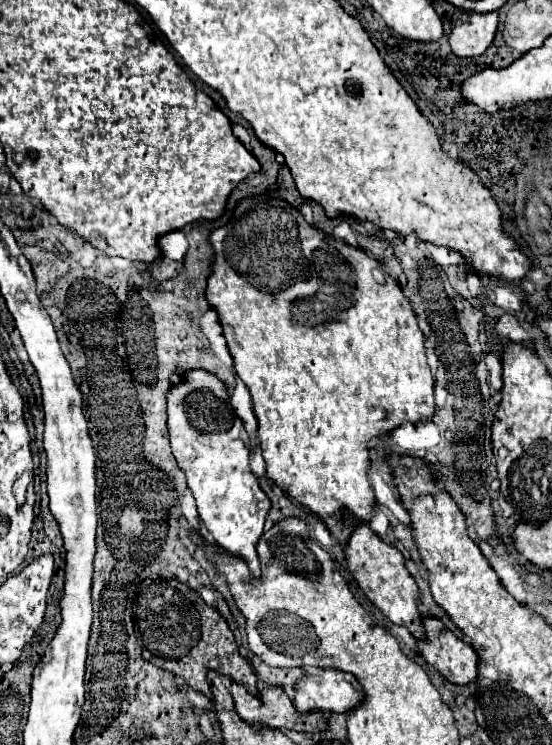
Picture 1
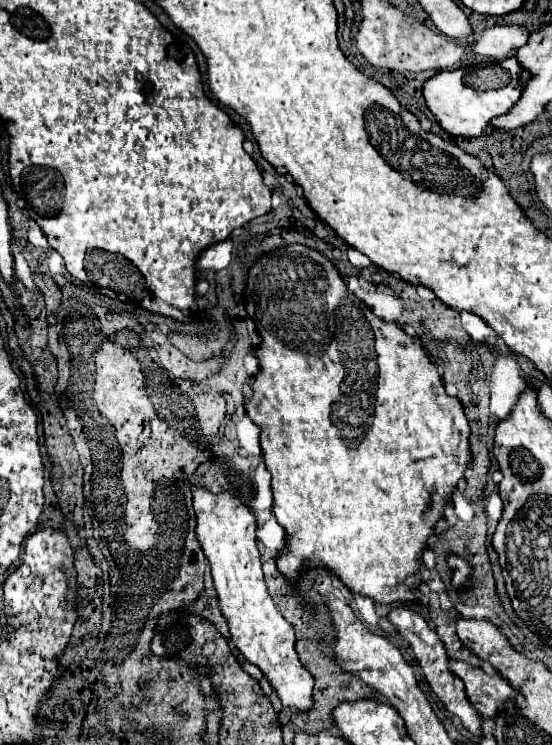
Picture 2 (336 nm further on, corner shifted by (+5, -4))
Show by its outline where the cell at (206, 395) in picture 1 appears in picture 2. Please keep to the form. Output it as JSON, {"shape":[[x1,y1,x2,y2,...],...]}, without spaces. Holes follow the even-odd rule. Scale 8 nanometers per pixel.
{"shape":[[193,486,193,506,197,514,197,538,211,564,219,608,229,622,231,642,249,664,261,668,269,684,275,688,279,700,287,708,299,712,311,710,313,676,299,662,299,656,295,652,293,626,281,616,267,592,255,538,255,516,239,498,227,492,211,494,201,486]]}

